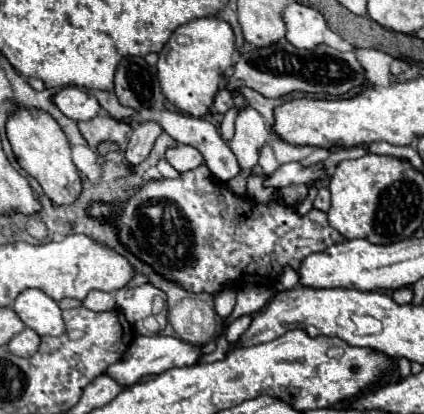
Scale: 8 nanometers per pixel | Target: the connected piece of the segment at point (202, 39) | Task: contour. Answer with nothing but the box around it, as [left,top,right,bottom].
[158,16,234,116]

